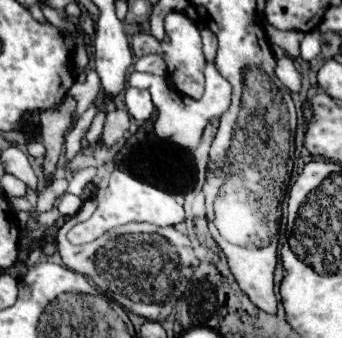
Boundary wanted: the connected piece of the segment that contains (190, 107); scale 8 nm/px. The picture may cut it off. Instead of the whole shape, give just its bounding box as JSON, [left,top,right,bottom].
[128,63,232,151]

